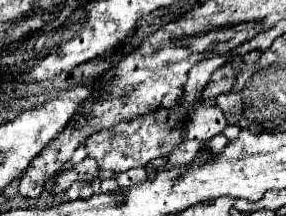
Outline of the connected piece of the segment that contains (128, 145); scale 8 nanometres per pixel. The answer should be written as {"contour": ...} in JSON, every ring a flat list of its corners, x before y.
{"contour":[[179,98,177,104,171,108,161,106,151,114,137,116,129,122,121,122,111,130,101,130,101,132,91,134,85,142,87,156,97,160,101,170,111,170,111,172,125,172,135,166,145,166,153,158,169,156,173,148,181,144,181,138,183,138,181,134,183,134,185,124,187,124,187,110,185,110,183,100]]}

